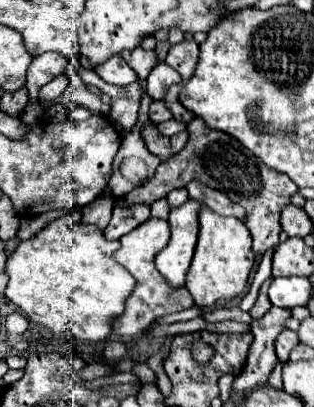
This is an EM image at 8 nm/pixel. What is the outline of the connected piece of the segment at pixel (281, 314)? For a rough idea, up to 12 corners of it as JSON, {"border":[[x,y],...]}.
{"border":[[272,307],[252,321],[254,343],[234,391],[252,391],[276,365],[274,339],[290,317]]}

